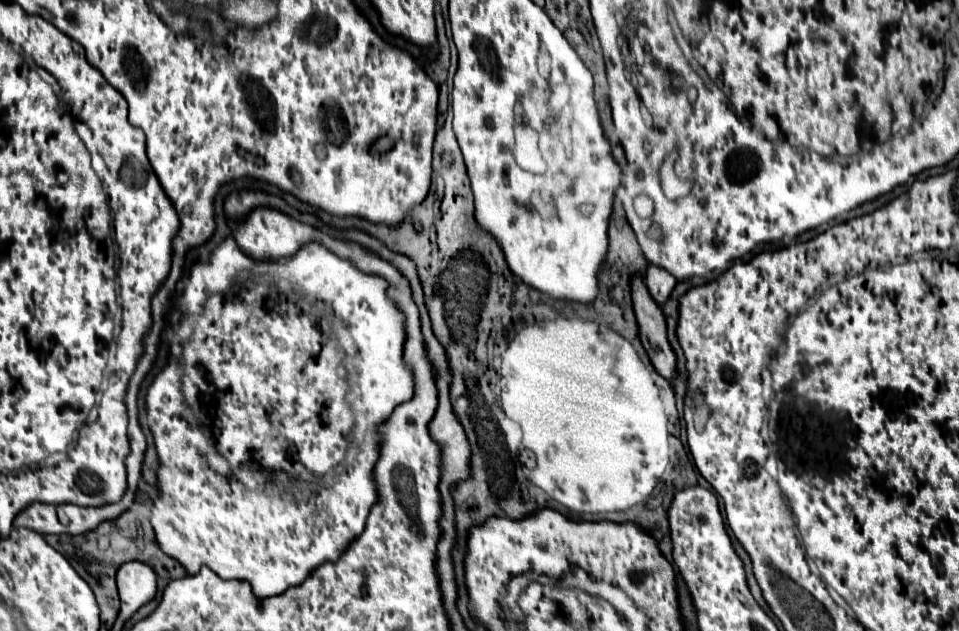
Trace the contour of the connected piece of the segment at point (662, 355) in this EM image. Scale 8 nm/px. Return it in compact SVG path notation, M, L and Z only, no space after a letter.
M634 278L632 298L634 298L634 314L640 330L640 340L644 350L650 356L650 362L654 368L668 380L676 374L676 354L670 348L670 342L666 338L666 320L656 304L656 300L650 296L644 278Z

